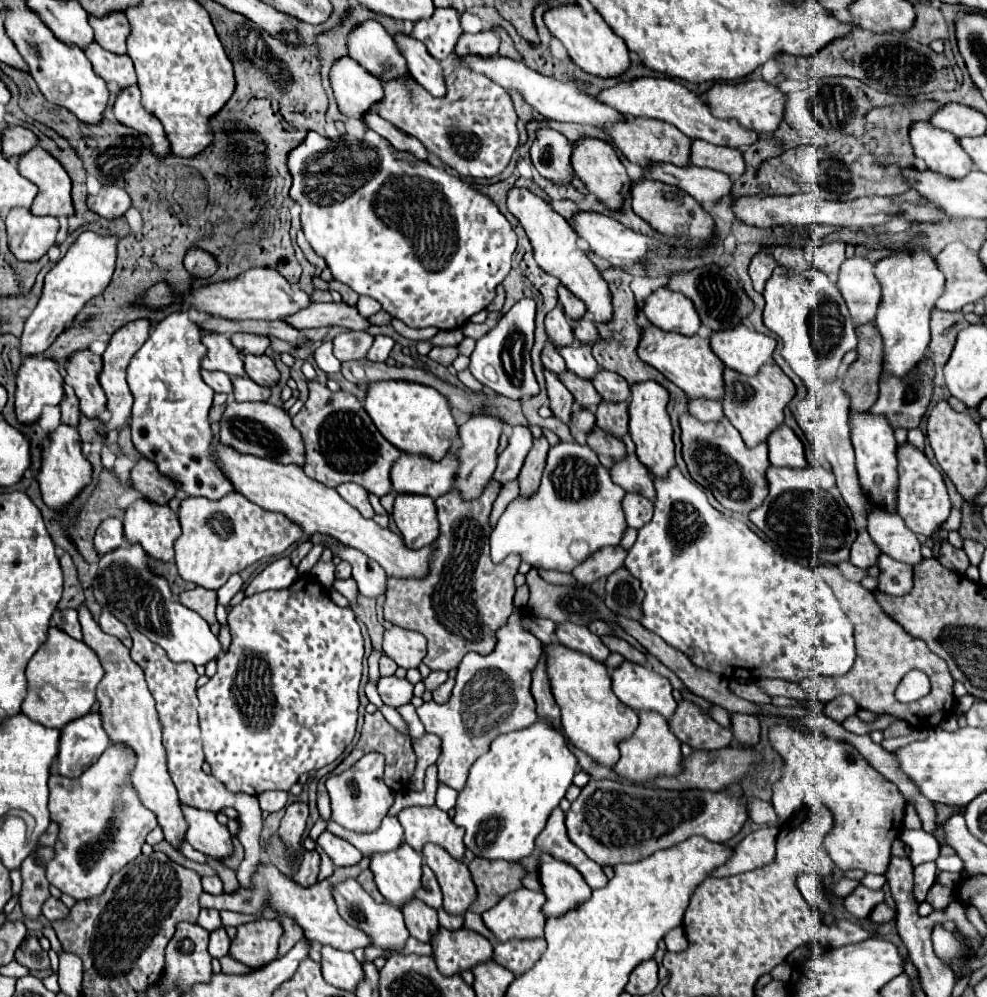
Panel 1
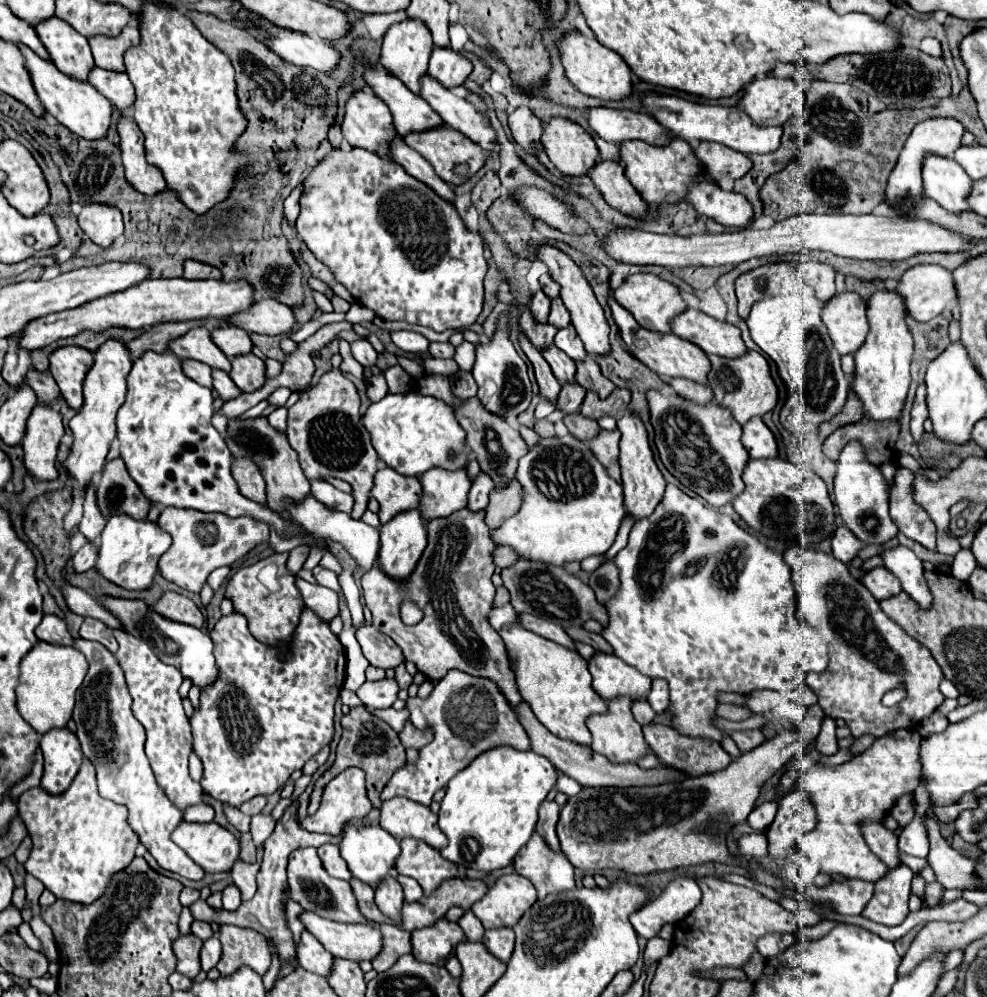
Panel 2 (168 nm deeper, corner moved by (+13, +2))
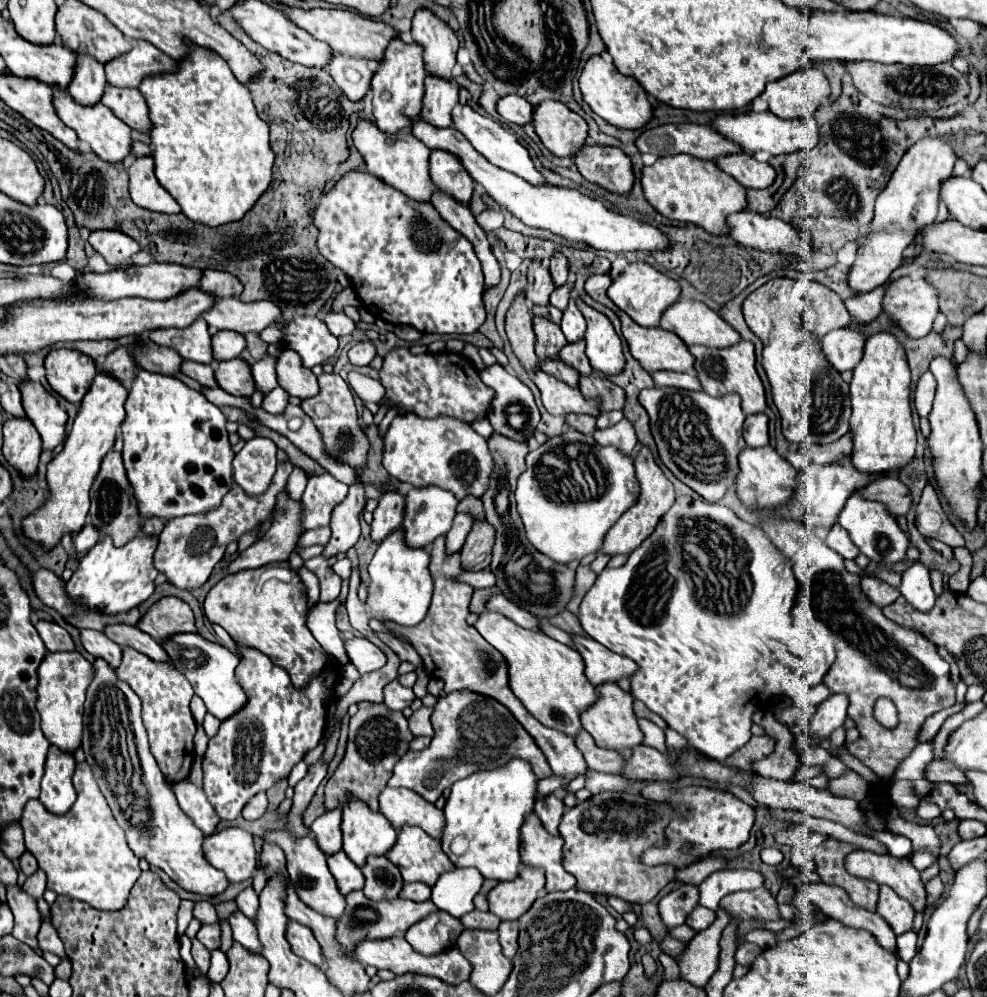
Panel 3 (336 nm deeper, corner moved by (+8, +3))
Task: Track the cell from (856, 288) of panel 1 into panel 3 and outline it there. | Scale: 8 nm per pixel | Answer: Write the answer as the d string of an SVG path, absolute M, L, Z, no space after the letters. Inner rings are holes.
M853 326L841 328L837 332L829 332L821 340L823 356L839 374L843 374L845 370L853 370L859 364L863 356L863 346L865 346L865 338Z

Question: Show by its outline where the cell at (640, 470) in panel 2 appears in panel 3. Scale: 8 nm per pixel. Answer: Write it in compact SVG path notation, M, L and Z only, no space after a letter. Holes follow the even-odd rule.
M641 448L637 458L635 458L635 470L637 470L637 480L641 484L641 500L637 500L637 504L633 508L629 508L629 512L625 512L615 524L613 528L605 534L603 546L599 550L599 554L605 556L615 556L615 554L631 554L635 548L641 546L641 542L645 538L649 538L649 534L653 534L657 520L661 520L661 516L673 506L675 502L675 492L673 492L673 484L665 478L665 474L661 472L661 468L657 466L657 462L653 460L653 454L649 452L649 448Z

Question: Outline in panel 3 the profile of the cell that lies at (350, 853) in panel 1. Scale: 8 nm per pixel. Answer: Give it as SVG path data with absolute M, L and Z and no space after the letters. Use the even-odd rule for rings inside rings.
M343 850L337 852L337 854L333 854L333 856L329 856L327 864L329 864L329 870L335 876L337 888L339 888L339 892L343 896L347 896L353 890L361 890L363 888L365 878L363 878L361 870L345 856Z

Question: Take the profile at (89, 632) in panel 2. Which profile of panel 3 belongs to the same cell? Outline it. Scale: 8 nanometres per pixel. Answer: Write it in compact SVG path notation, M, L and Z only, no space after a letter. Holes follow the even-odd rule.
M81 630L81 644L93 658L103 658L111 668L117 668L121 662L121 648L113 644L103 632Z

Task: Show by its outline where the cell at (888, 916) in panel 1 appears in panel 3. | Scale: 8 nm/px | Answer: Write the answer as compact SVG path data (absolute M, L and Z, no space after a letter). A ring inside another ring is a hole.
M881 886L877 912L889 922L889 926L897 936L913 928L913 916L915 916L913 906L907 900L899 898L889 886Z

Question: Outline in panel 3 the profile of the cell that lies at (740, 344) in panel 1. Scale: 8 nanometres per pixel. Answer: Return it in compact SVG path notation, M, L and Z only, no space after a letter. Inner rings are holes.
M679 298L663 312L659 326L675 332L687 346L703 344L711 348L729 348L741 340L733 326L697 300Z

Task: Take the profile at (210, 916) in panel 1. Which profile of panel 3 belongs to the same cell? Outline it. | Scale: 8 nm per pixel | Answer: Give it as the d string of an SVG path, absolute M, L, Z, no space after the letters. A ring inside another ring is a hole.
M219 922L215 924L203 924L199 934L197 934L197 940L207 948L207 950L217 950L221 946L221 926Z

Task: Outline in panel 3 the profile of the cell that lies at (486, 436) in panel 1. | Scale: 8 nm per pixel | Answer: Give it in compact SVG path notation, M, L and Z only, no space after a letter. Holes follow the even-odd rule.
M411 488L405 496L403 534L409 548L427 548L453 524L457 498L441 488Z

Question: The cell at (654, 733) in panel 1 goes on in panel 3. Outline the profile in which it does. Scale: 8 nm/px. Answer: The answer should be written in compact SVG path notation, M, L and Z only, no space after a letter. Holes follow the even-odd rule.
M605 682L597 688L597 704L581 712L581 724L593 736L595 744L601 748L607 748L607 750L635 748L643 740L643 732L637 726L637 718L631 706L633 706L633 696L629 692L623 692L613 682Z

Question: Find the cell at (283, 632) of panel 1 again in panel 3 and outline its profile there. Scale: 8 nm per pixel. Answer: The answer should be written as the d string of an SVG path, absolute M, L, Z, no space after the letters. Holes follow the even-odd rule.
M239 648L239 652L237 680L249 696L249 708L221 724L203 758L203 790L221 820L235 820L249 798L257 792L267 792L275 782L289 776L303 754L319 744L325 730L327 704L333 696L333 686L341 678L341 670L329 664L307 688L297 690L289 674L265 654L255 648Z

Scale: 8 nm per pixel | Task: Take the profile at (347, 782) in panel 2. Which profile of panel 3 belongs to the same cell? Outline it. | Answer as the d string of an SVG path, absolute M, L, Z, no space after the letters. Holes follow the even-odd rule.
M339 808L325 812L325 816L317 818L311 826L315 842L325 852L325 856L331 856L341 850L341 828L339 826L341 826L341 810Z

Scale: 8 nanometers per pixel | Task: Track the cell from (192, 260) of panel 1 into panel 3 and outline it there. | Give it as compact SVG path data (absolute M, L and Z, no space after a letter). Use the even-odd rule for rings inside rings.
M205 270L205 276L201 276L201 290L217 298L229 298L229 296L241 296L243 284L229 272Z

